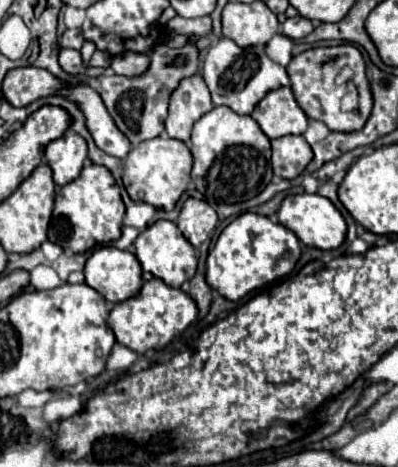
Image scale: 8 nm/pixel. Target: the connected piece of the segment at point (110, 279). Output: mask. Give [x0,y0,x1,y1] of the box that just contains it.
[85,247,143,303]

